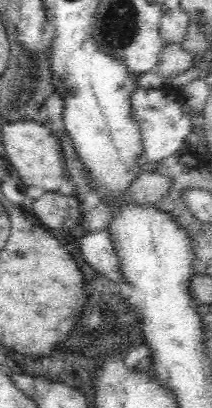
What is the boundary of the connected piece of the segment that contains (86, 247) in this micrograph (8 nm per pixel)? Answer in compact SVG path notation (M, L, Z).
M107 231L84 233L79 242L82 255L93 270L118 285L125 281L118 254Z

